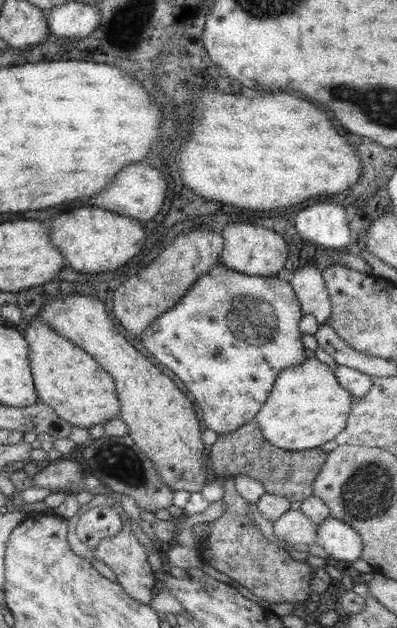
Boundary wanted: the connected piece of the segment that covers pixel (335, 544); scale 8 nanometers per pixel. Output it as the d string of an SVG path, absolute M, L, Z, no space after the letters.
M331 515L319 523L316 544L322 546L329 557L351 562L361 558L364 545L356 530Z

